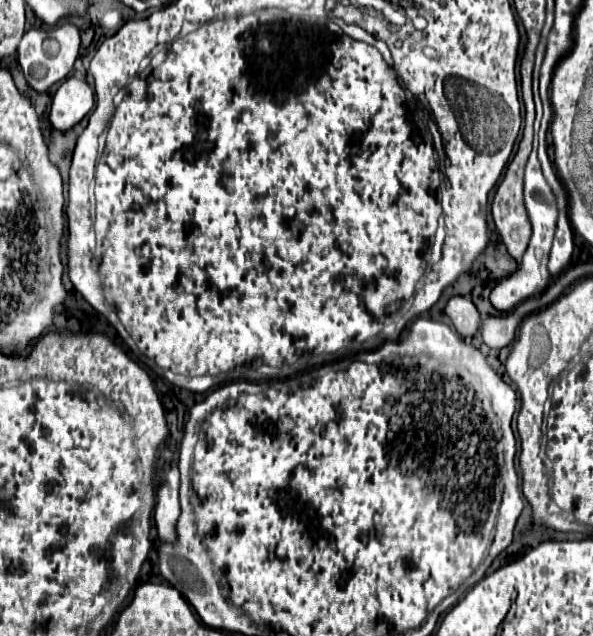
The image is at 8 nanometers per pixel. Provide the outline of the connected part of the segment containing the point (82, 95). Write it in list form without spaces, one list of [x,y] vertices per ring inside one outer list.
[[[80,77],[66,79],[52,99],[50,123],[56,131],[68,131],[90,113],[94,105],[94,93]]]

